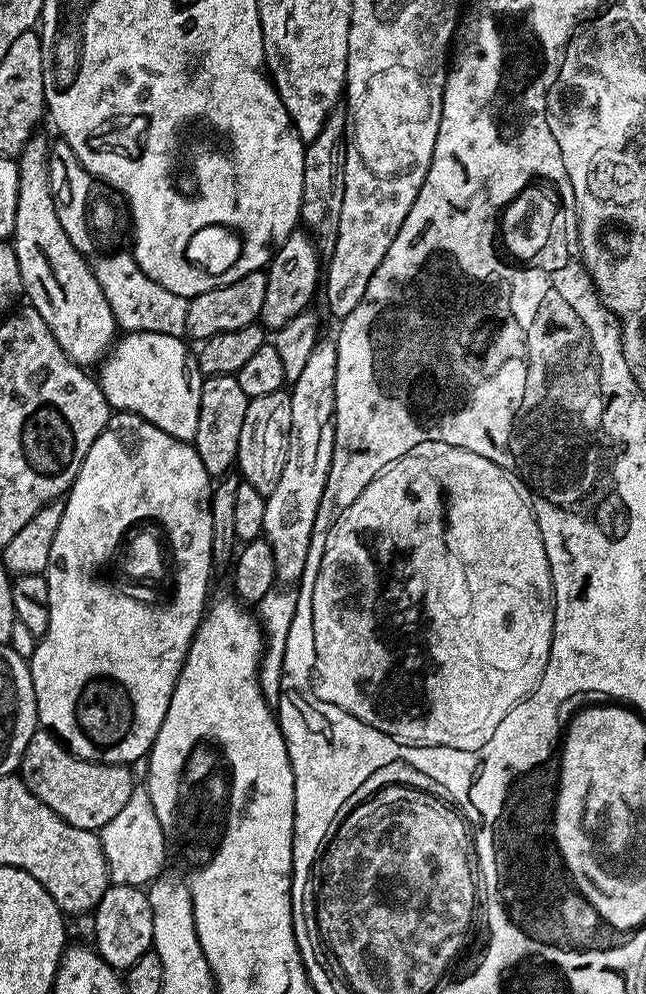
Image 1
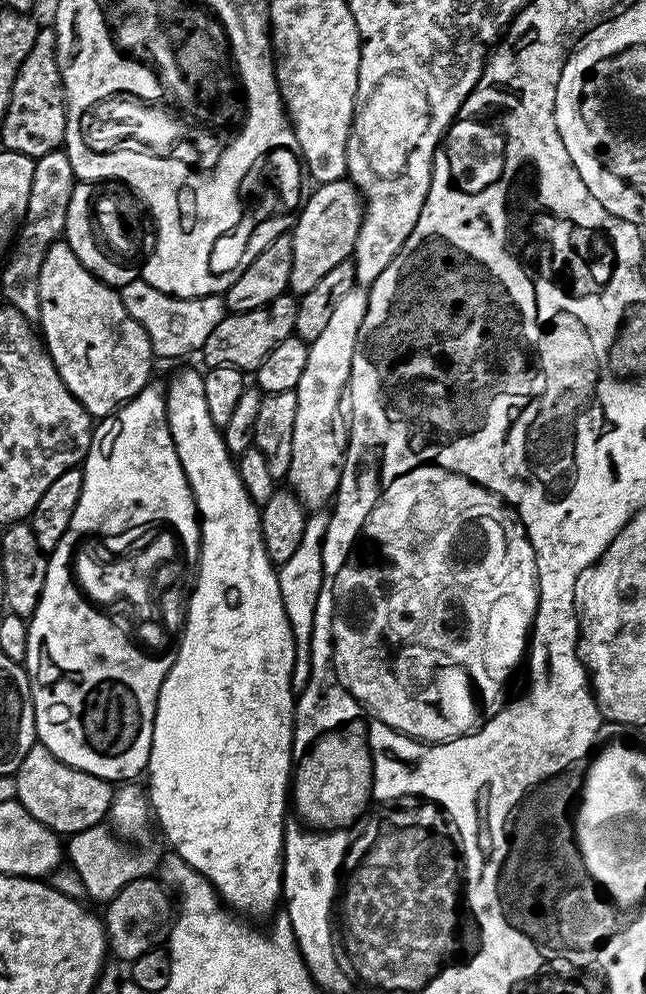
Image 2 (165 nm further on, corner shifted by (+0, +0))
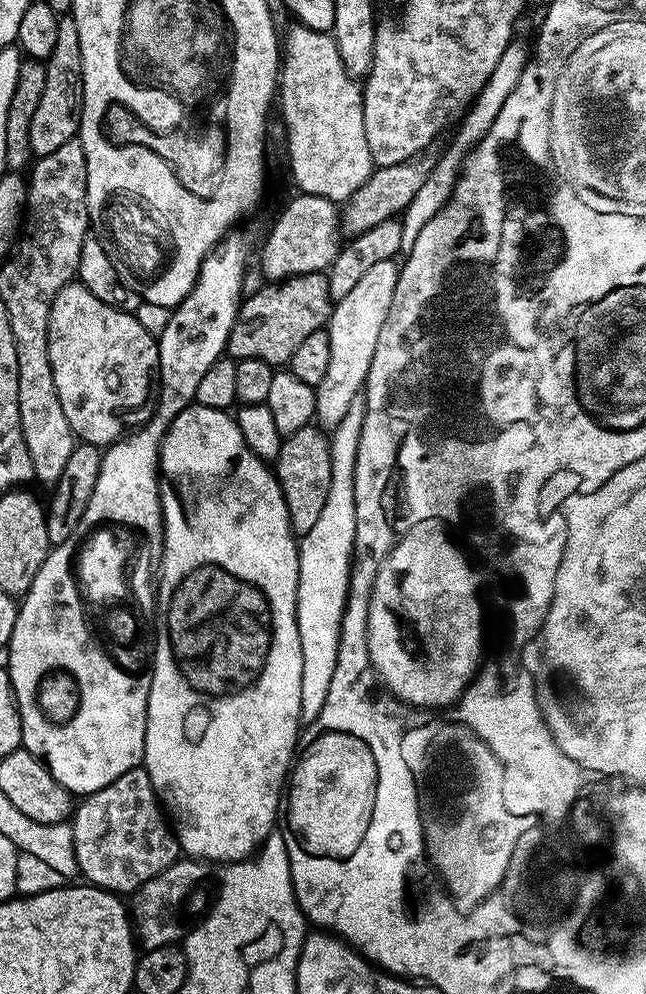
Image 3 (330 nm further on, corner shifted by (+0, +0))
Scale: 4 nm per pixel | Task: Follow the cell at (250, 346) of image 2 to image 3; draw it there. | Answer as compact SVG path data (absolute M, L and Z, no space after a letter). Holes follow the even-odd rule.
M311 272L310 274L298 274L289 276L287 280L265 283L262 290L253 296L244 296L234 326L230 330L227 355L231 359L245 360L246 358L262 358L262 362L273 366L287 365L288 360L298 350L298 345L314 334L314 330L324 328L327 325L334 307L330 298L330 286L324 272Z

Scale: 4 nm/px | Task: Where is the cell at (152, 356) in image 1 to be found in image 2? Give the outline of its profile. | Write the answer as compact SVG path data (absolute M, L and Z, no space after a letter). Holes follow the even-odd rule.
M184 368L184 369L182 369L182 370L181 370L181 372L180 372L180 373L178 373L178 374L177 374L177 376L176 376L176 377L174 377L174 378L173 378L173 380L172 380L172 381L170 381L170 382L169 382L169 384L166 384L166 399L167 399L167 401L168 401L168 425L169 425L169 426L170 426L170 434L171 434L171 435L172 435L172 437L173 437L173 438L174 438L174 446L175 446L175 447L176 447L176 449L177 449L177 450L178 450L178 462L182 462L182 470L183 470L183 471L184 471L184 473L185 473L185 474L186 474L186 478L187 478L187 479L188 479L188 485L189 485L189 486L190 486L190 490L191 490L191 491L192 491L192 497L193 497L193 498L194 498L194 502L195 502L195 503L196 503L196 510L197 510L197 513L198 513L198 516L199 516L199 519L200 519L200 560L199 560L199 562L198 562L198 563L196 563L196 570L195 570L195 573L194 573L194 579L193 579L193 581L192 581L192 583L191 583L191 585L190 585L190 591L189 591L189 593L188 593L188 595L187 595L187 597L186 597L186 615L185 615L185 618L184 618L184 627L183 627L183 629L182 629L182 631L181 631L181 632L180 632L180 633L179 633L179 636L178 636L178 639L180 639L180 645L178 645L178 646L177 646L177 648L174 648L174 666L170 666L170 670L169 670L169 671L168 671L168 673L167 673L167 674L166 674L166 678L165 678L165 679L164 679L164 681L163 681L163 682L162 682L162 686L161 686L161 687L160 687L160 693L159 693L159 694L158 694L158 702L157 702L157 703L156 703L156 713L155 713L155 714L154 714L154 734L153 734L153 735L152 735L152 745L151 745L151 746L150 746L150 758L149 758L149 759L148 759L148 767L147 767L147 769L146 769L146 777L147 777L147 776L148 776L148 780L147 780L147 779L146 779L146 791L147 791L147 794L148 794L148 800L149 800L149 802L150 802L150 803L151 803L151 804L152 804L152 811L153 811L153 813L154 813L154 820L155 820L155 823L156 823L156 824L157 824L157 825L158 825L158 828L159 828L159 831L160 831L160 828L161 828L161 830L162 830L162 831L164 831L164 836L165 836L165 838L166 838L166 839L168 839L168 840L169 840L169 842L170 842L170 843L172 843L172 844L169 844L169 845L170 845L170 848L171 848L171 851L173 851L173 852L176 852L176 853L178 853L178 855L179 855L179 856L180 856L180 857L182 857L182 859L184 859L184 860L185 860L185 861L186 861L186 863L187 863L187 864L189 864L189 865L190 865L190 866L194 866L194 870L198 870L198 874L202 874L202 875L203 875L203 876L205 876L205 878L207 878L207 880L208 880L208 881L209 881L209 882L210 882L210 883L211 883L211 884L212 884L212 885L213 885L213 886L215 886L215 888L216 888L216 892L217 892L217 894L218 894L218 895L220 895L220 898L221 898L221 900L223 900L223 901L224 901L224 903L225 903L225 905L227 905L227 907L228 907L228 908L229 908L229 909L231 909L231 911L233 911L233 912L235 912L235 913L237 913L237 914L243 914L243 915L244 915L244 916L245 916L245 917L248 917L248 916L268 916L268 915L269 915L269 916L268 916L268 917L271 917L271 916L272 916L272 915L273 915L273 913L275 913L275 912L276 912L276 911L277 911L277 909L276 909L276 910L275 910L275 908L278 908L278 905L279 905L279 904L280 904L280 903L281 903L281 900L282 900L282 873L283 873L283 871L284 871L284 862L283 862L283 859L284 859L284 829L285 829L285 827L286 827L286 809L287 809L287 808L288 808L288 807L289 807L289 804L290 804L290 777L291 777L291 775L292 775L292 765L293 765L293 763L292 763L292 726L293 726L293 723L294 723L294 721L295 721L295 718L296 718L296 696L295 696L295 695L294 695L294 688L293 688L293 692L292 692L292 676L293 676L293 680L294 680L294 673L295 673L295 672L296 672L296 671L297 671L297 668L298 668L298 659L297 659L297 650L296 650L296 649L295 649L295 648L294 648L294 636L295 636L295 635L294 635L294 634L293 634L293 633L292 633L292 631L291 631L291 630L290 630L290 618L286 618L286 606L282 606L282 590L278 590L278 578L277 578L277 577L276 577L276 573L277 573L277 571L278 571L278 568L277 568L277 565L275 565L275 564L273 564L273 563L272 563L272 560L271 560L271 558L270 558L270 557L268 557L268 555L267 555L267 554L266 554L266 546L265 546L265 545L264 545L264 543L263 543L263 542L262 542L262 526L261 526L261 525L260 525L260 508L259 508L259 507L258 507L258 506L257 506L257 504L255 504L255 503L254 503L254 501L252 501L252 499L251 499L251 498L250 498L250 496L249 496L249 495L248 495L248 494L246 494L246 488L245 488L245 487L244 487L244 486L242 486L242 478L241 478L241 477L240 477L240 475L239 475L239 474L238 474L238 470L237 470L237 469L236 469L236 460L235 460L235 459L234 459L234 457L233 457L233 455L232 455L232 453L231 453L231 452L229 452L229 451L228 451L228 447L227 447L227 446L226 446L226 442L225 442L225 441L224 441L224 433L223 433L223 431L221 431L221 429L220 429L220 428L219 428L219 427L218 427L218 425L216 425L216 423L215 423L215 422L214 422L214 418L210 418L210 410L206 410L206 386L205 386L205 385L204 385L204 378L203 378L203 375L201 375L201 373L200 373L200 372L199 372L199 371L198 371L198 372L197 372L197 373L196 373L196 372L195 372L195 370L194 370L194 369L192 369L192 368Z

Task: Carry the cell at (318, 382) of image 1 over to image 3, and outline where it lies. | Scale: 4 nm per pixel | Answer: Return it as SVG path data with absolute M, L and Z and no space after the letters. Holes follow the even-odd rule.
M395 259L377 262L366 270L365 276L358 281L358 286L346 294L346 298L335 301L332 315L326 325L330 338L330 367L326 369L326 378L316 389L316 419L315 423L325 430L334 430L338 422L350 410L350 402L357 399L363 389L370 370L370 362L374 362L374 346L378 346L378 333L382 330L382 322L386 322L386 314L390 314L390 302L394 298L394 286L398 282L398 264Z

